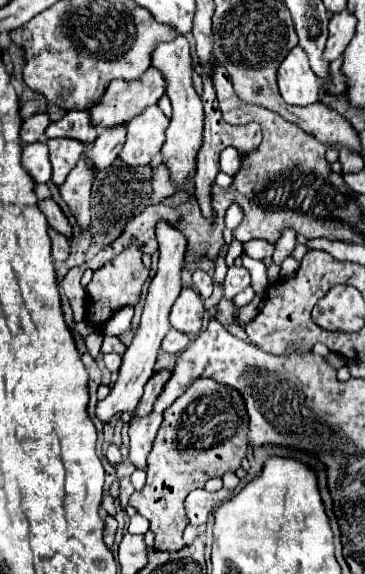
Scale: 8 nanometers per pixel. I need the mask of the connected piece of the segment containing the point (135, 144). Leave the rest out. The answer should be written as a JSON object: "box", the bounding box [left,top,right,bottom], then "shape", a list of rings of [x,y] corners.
{"box":[119,105,169,165],"shape":[[[159,105],[147,107],[127,125],[127,143],[121,149],[119,159],[127,165],[151,165],[161,151],[167,123],[169,119]]]}

